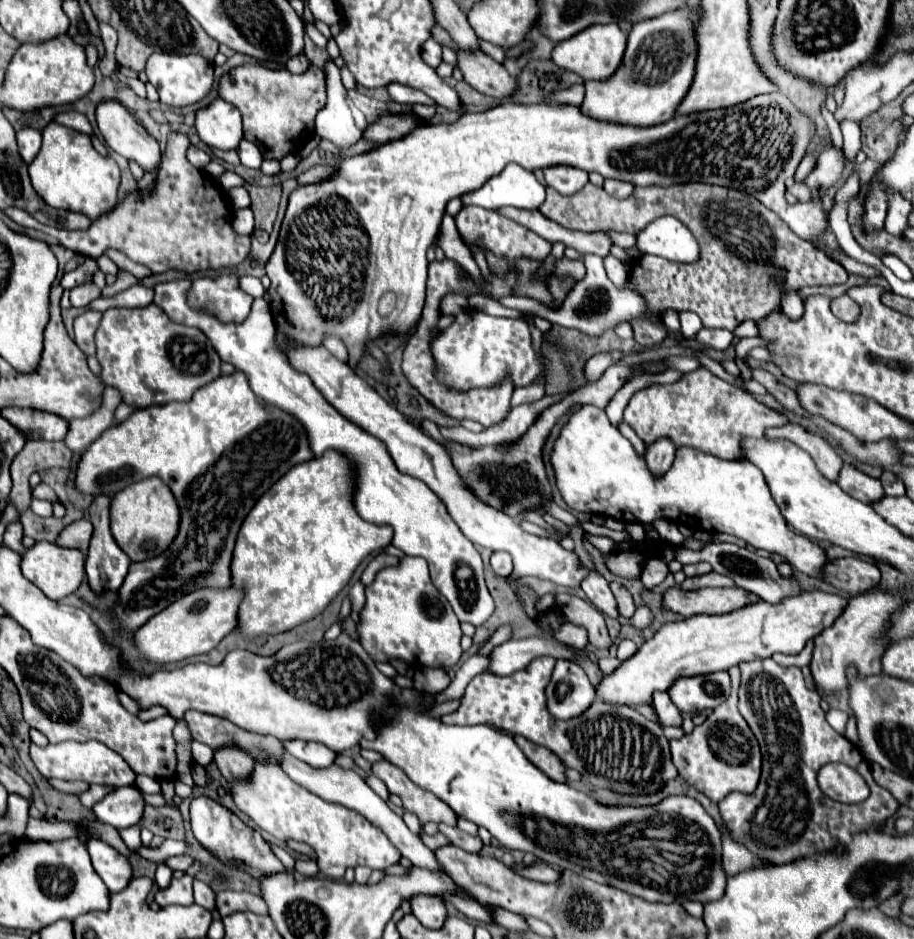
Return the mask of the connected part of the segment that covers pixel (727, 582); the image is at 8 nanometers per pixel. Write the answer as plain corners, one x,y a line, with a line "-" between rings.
711,571
707,575
699,575
699,577
685,579
683,585
681,585
681,589
683,591
695,591
695,589
705,589
705,587
733,587
733,585
735,583
729,577

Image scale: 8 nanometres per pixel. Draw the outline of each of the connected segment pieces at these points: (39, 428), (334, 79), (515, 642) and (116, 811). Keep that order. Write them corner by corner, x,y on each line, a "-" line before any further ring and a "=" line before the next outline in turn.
5,407
1,415
11,421
17,429
21,429
29,439
45,439
45,441
63,441
69,431
69,421
55,415
43,413
39,409
19,409
=
329,59
325,63
327,81
327,105
317,113
315,133
321,139
335,143
341,151
353,147
361,139
361,131
355,127
351,109
347,105
347,89
341,83
339,67
=
539,637
529,639
509,639
489,653
489,665
487,671
493,675
511,675
523,667
529,665
533,657
551,655
555,659
571,659
571,651
=
135,785
119,787
113,793
109,793
103,801
93,805
95,817
103,823
113,825
115,829
125,829
135,825
141,819
143,809
145,809
145,799

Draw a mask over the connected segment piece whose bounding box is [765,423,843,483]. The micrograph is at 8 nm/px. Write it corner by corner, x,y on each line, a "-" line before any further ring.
787,423
785,427
767,429
765,437
767,439
785,439
785,441
795,443
797,447
801,447
803,451
807,451
813,457
813,461
815,461
819,473
823,473
823,477
827,477
833,483
837,481
843,461
823,437
805,431
801,425
795,425
795,423

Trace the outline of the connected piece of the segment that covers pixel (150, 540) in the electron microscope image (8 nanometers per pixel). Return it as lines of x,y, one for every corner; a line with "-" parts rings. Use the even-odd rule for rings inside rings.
157,477
133,483
123,491
119,491
111,501
109,515
111,515
113,539
129,555
131,561
143,561
163,553
169,547
171,539
175,537
177,525
179,525
177,503
169,487
163,485
163,481
-
155,521
157,521
157,527
155,527

